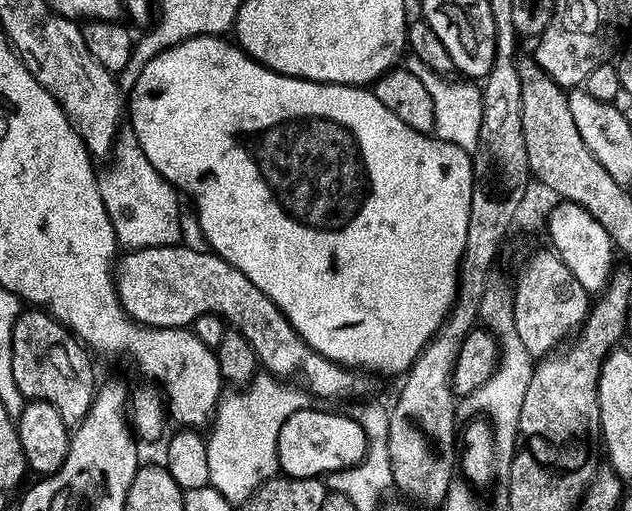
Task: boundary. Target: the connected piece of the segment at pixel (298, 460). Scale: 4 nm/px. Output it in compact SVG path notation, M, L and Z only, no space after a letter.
M307 408L292 412L284 420L278 437L278 465L283 475L291 478L316 478L348 469L366 457L366 429L357 417L333 414L330 410Z

